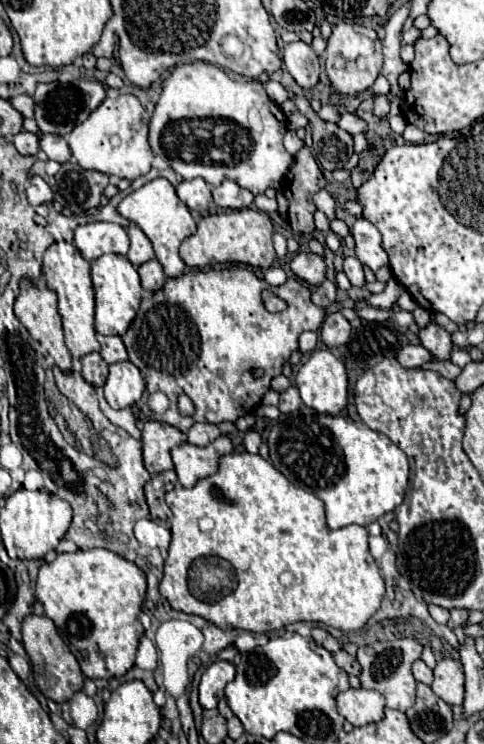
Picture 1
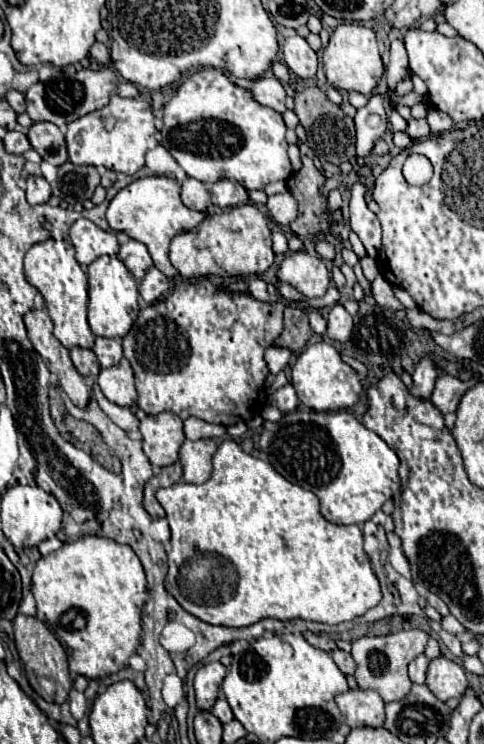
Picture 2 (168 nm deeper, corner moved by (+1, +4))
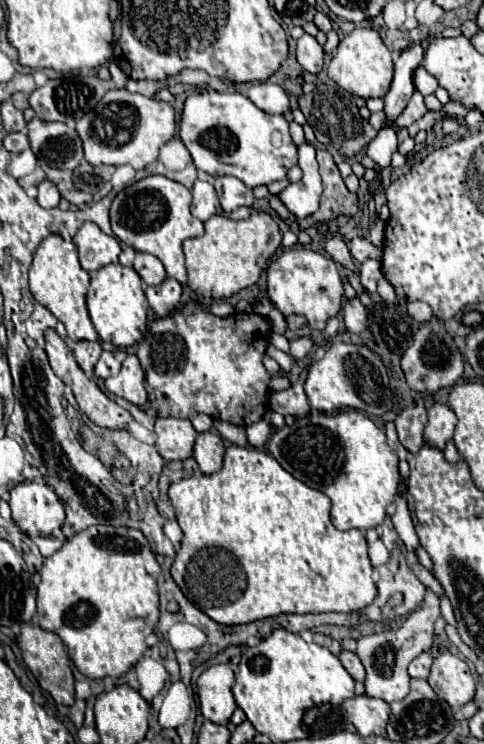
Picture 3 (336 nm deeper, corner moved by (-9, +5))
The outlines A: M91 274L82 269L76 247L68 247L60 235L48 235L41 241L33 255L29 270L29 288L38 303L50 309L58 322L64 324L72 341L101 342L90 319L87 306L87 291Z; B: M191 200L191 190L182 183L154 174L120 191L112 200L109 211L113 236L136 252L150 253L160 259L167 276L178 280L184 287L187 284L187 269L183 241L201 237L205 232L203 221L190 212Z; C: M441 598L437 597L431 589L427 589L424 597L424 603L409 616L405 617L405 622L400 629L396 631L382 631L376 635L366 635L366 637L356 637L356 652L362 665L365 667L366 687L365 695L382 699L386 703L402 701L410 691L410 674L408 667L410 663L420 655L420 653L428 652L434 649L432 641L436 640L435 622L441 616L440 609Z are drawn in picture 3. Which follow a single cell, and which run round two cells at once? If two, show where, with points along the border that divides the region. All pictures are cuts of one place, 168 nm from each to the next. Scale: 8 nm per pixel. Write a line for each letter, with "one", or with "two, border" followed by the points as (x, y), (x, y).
A: one
B: one
C: one

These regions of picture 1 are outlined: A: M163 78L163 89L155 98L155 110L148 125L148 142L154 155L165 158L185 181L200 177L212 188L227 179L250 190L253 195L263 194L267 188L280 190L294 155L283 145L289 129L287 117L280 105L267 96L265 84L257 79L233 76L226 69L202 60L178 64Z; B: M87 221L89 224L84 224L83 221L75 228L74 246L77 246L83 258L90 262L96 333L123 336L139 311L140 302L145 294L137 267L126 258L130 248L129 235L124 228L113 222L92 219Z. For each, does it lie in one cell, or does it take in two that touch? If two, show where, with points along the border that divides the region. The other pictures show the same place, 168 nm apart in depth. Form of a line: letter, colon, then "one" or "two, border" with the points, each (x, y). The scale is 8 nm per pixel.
A: one
B: two, border (125, 255), (105, 253), (90, 262)

